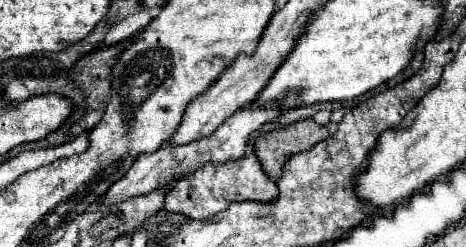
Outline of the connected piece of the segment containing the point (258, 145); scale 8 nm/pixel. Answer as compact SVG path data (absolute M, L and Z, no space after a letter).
M308 118L258 136L254 140L254 152L262 164L264 174L270 180L278 180L286 156L290 158L296 152L306 152L326 138L328 128L314 124L314 120Z

